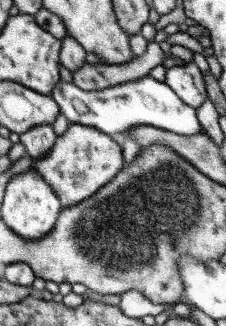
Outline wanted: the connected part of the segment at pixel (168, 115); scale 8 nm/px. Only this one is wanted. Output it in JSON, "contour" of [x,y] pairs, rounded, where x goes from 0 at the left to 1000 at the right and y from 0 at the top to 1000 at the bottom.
{"contour":[[[628,236],[611,248],[531,255],[513,267],[442,273],[442,279],[363,279],[327,267],[319,255],[257,255],[230,279],[230,310],[257,322],[265,353],[301,377],[345,377],[372,390],[416,390],[469,414],[504,408],[558,408],[593,390],[655,383],[717,402],[752,402],[805,420],[850,420],[894,408],[894,383],[867,365],[867,340],[832,322],[814,322],[779,285],[726,261],[717,248],[690,248],[681,236]]]}

